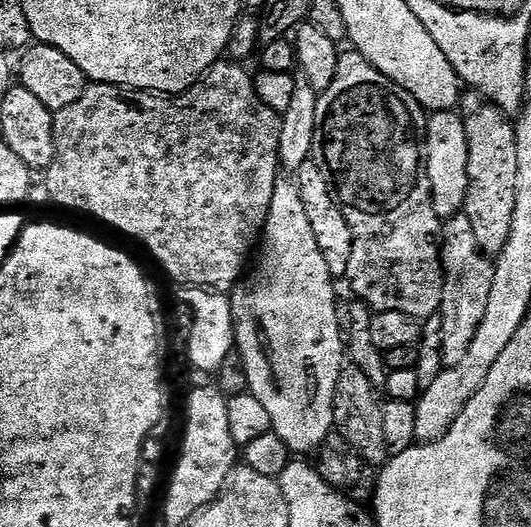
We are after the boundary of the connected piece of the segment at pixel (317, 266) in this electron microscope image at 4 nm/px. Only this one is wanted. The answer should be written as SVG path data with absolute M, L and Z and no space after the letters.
M278 183L271 198L260 252L253 276L246 275L231 296L237 335L235 348L245 363L249 391L263 402L267 414L271 414L273 431L287 442L290 453L313 454L331 434L335 386L347 355L343 324L337 321L337 296L333 293L335 277L327 270L323 254L319 254L319 244L315 242L315 234L307 222L296 183Z

